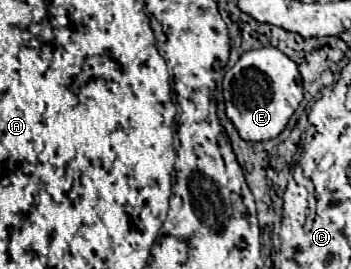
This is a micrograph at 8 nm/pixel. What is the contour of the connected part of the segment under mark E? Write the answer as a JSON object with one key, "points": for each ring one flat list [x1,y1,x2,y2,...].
{"points":[[263,47,245,51,223,79,225,113,245,141,277,137,303,101,303,85,297,65,279,49]]}

